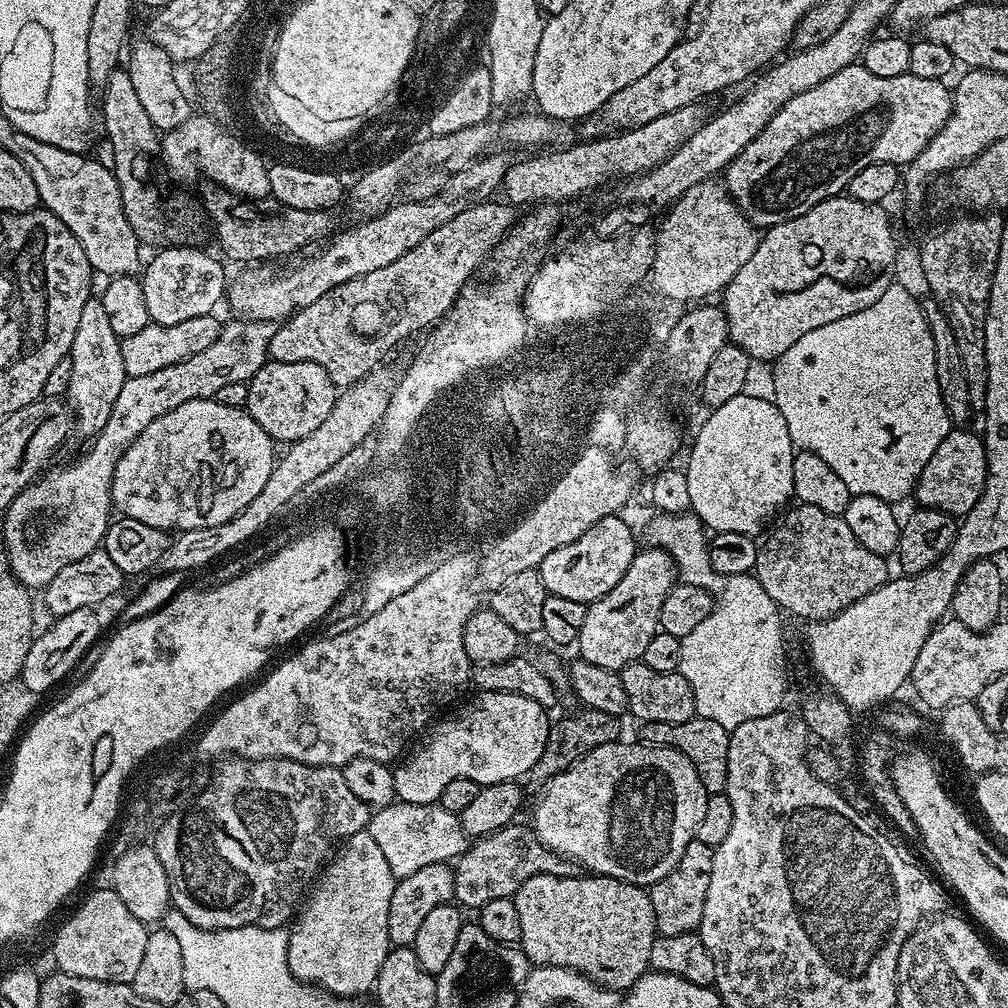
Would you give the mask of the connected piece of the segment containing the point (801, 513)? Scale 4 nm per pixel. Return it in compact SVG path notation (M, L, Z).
M797 503L795 507L789 507L783 513L784 521L756 549L755 578L762 590L770 594L777 608L801 616L804 622L828 620L890 579L889 561L874 554L874 550L866 550L866 546L862 546L858 538L854 538L854 533L850 526L846 526L843 516L826 514L826 510L818 510L818 506L809 504Z

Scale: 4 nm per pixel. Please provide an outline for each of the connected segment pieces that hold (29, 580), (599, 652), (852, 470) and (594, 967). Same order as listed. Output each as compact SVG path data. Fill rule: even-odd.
M232 318L229 324L221 327L218 338L206 350L194 354L182 362L174 362L174 366L165 366L162 370L154 370L154 374L129 376L114 402L114 410L110 410L110 418L106 418L106 426L91 437L92 449L84 452L73 464L60 468L57 472L49 471L39 479L23 488L10 502L8 511L3 513L4 540L2 547L8 551L8 564L16 579L29 590L42 590L62 570L62 566L70 566L70 562L78 562L78 558L86 558L86 554L97 551L103 545L104 535L114 516L112 506L112 478L114 466L118 458L154 422L154 418L162 418L162 414L170 414L174 406L182 406L182 402L191 400L210 400L216 397L222 386L230 386L230 382L247 384L254 374L268 360L268 343L277 330L275 323L267 320L241 320Z
M641 547L630 562L630 570L622 574L622 582L618 582L610 594L602 594L602 598L588 605L586 622L582 622L578 641L579 659L594 662L594 666L617 670L637 663L643 657L650 638L654 638L659 629L662 602L677 580L678 573L671 554L661 548Z
M899 282L889 284L886 294L882 294L878 302L866 306L866 310L858 310L858 314L838 318L838 322L826 322L826 326L818 326L818 330L802 334L802 338L798 338L798 342L794 342L794 346L790 346L790 350L786 350L786 354L782 354L771 368L773 392L771 395L782 418L786 418L786 430L790 430L793 445L799 451L818 454L818 458L822 458L822 462L826 462L826 466L830 466L830 470L834 470L834 474L838 474L838 478L846 482L846 490L850 490L853 496L870 494L874 498L882 498L889 502L904 500L907 496L909 499L913 495L922 466L930 462L930 457L934 454L934 450L938 450L942 438L946 438L946 434L950 434L954 427L942 402L942 394L938 390L938 378L934 370L934 338L924 318L921 301L919 299L916 301L915 294L910 289L903 288Z
M538 874L526 878L526 882L522 882L522 886L515 894L515 902L518 906L518 918L522 925L522 938L518 945L520 951L526 954L529 965L538 968L569 968L575 972L581 972L583 976L600 984L604 988L611 988L612 991L623 993L625 990L634 986L634 982L638 982L638 978L642 978L645 972L650 968L650 946L657 938L656 919L654 918L654 906L652 905L651 895L641 885L631 884L630 882L622 882L615 880L609 876L597 876L588 874L584 876L560 876L561 874Z

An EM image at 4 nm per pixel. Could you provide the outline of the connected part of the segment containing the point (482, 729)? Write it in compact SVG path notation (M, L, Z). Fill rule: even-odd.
M480 692L477 697L469 712L460 712L457 716L445 715L429 724L423 735L415 741L411 751L392 768L397 801L406 804L437 803L443 788L449 782L454 782L454 778L470 778L470 782L483 786L507 780L519 781L520 776L527 777L531 773L534 762L538 762L538 758L542 758L542 750L546 750L549 713L538 706L538 702L522 698L522 694Z

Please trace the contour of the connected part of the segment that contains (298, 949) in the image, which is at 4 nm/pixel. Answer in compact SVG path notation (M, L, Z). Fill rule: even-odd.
M367 830L348 837L335 849L287 929L288 965L303 984L314 984L332 996L341 998L353 998L375 989L378 970L382 970L382 962L386 962L386 954L390 951L388 915L390 897L394 894L397 879L386 863L378 842L370 838Z

